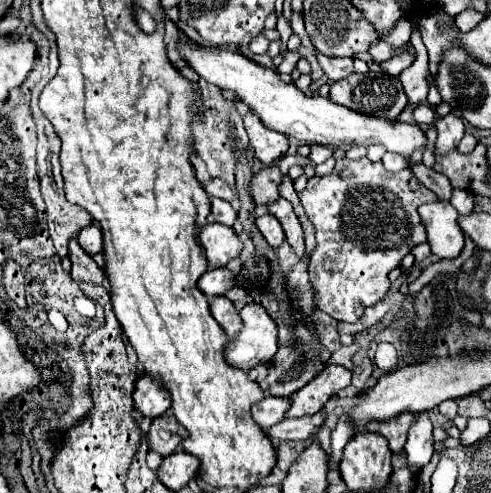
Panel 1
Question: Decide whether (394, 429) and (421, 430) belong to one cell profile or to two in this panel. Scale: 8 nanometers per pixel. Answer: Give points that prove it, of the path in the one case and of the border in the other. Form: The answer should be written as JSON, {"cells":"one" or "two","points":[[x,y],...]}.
{"cells":"two","points":[[404,450],[409,428],[414,424],[415,414]]}

